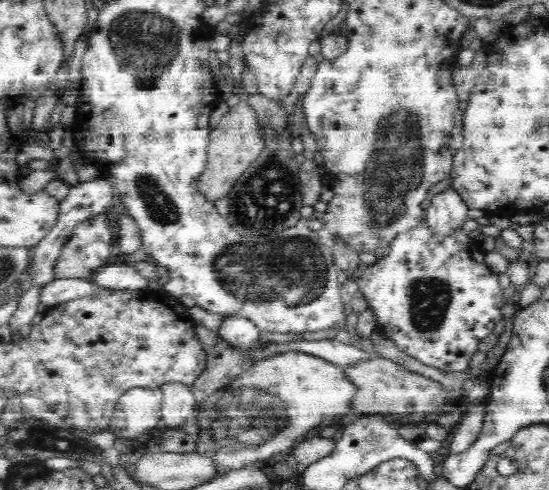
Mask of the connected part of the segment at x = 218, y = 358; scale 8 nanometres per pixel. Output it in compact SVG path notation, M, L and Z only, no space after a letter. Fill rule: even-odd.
M195 325L195 328L207 352L206 369L198 376L191 388L196 403L194 408L196 417L200 408L198 403L202 403L218 389L226 387L248 367L246 363L249 361L249 353L230 348L229 344L221 339L218 331L208 330L202 325Z

